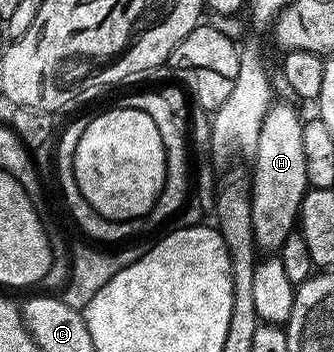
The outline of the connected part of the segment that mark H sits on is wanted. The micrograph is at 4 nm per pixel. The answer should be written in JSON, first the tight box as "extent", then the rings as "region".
{"extent":[250,104,308,255],"region":[[[272,104],[271,110],[261,123],[261,135],[257,135],[257,143],[253,150],[255,166],[250,166],[251,206],[253,207],[253,239],[256,250],[271,255],[282,249],[285,239],[289,239],[297,229],[299,207],[307,194],[308,184],[305,175],[305,155],[301,148],[301,131],[304,118],[291,105]]]}

